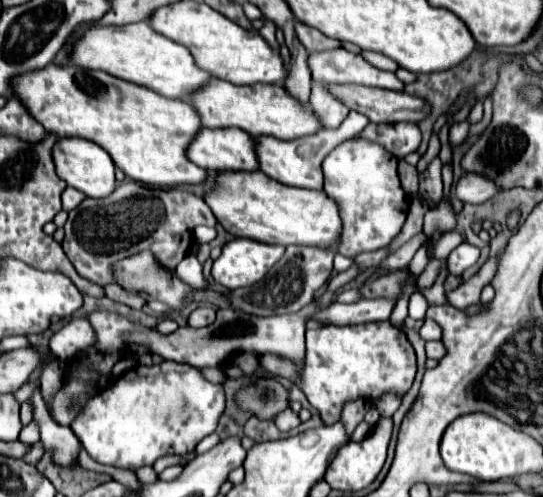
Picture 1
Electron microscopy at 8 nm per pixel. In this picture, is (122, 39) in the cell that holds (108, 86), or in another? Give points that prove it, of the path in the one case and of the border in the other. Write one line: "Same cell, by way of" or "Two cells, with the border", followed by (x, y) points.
Two cells, with the border (70, 63), (84, 69), (104, 71), (104, 73), (124, 79), (124, 81), (131, 81), (136, 83), (136, 85), (143, 85), (163, 95)

